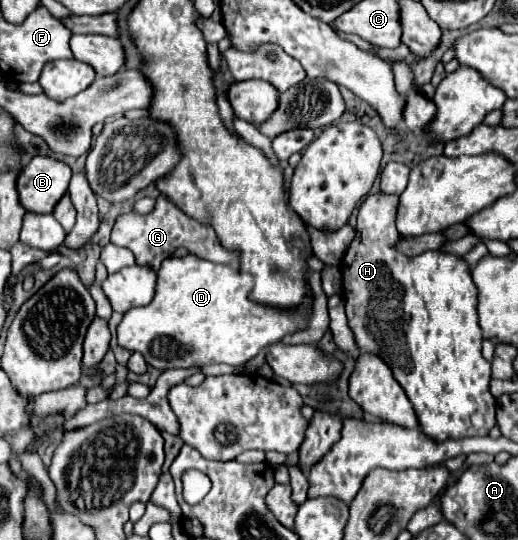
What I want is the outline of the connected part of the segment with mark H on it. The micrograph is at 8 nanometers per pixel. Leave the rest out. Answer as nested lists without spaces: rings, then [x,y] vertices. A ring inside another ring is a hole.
[[[373,194],[367,196],[359,206],[357,214],[357,236],[347,248],[343,258],[343,292],[345,292],[345,312],[349,326],[355,334],[355,342],[361,352],[379,354],[393,370],[395,380],[407,392],[419,428],[425,436],[435,442],[465,436],[487,436],[495,426],[495,406],[497,400],[489,392],[491,382],[491,362],[481,354],[481,328],[477,324],[477,288],[471,280],[469,266],[461,256],[443,254],[439,250],[425,252],[417,258],[405,258],[393,246],[401,240],[395,228],[399,196]],[[473,416],[483,416],[483,426],[473,424]]]

